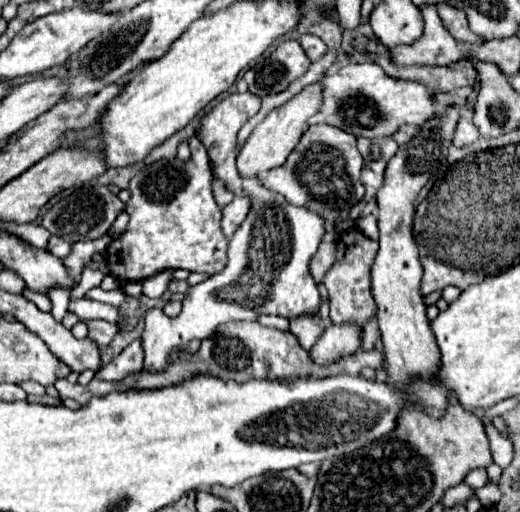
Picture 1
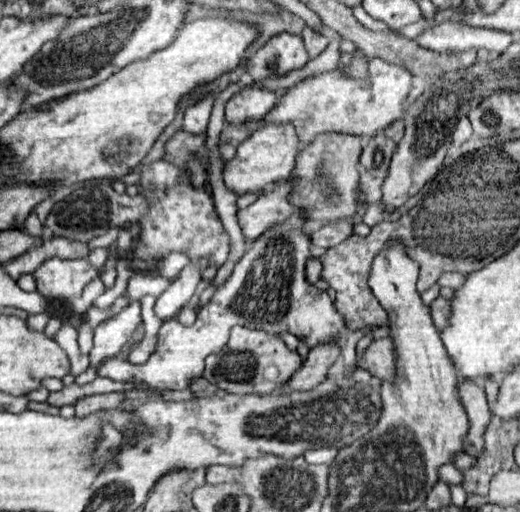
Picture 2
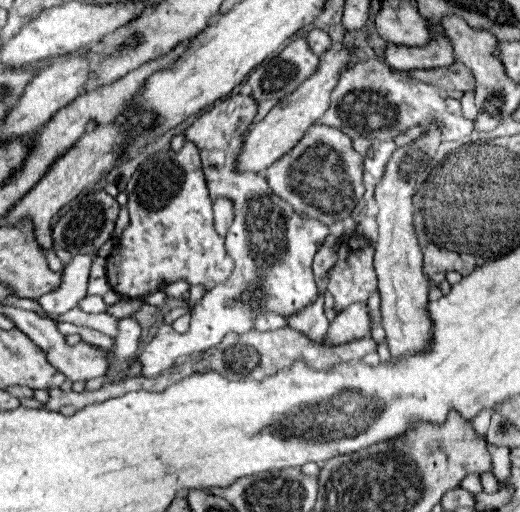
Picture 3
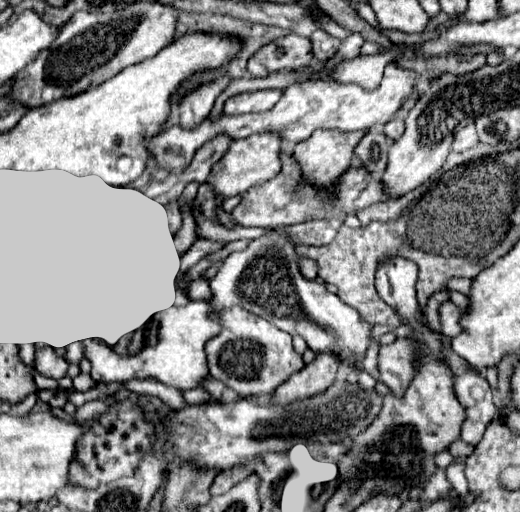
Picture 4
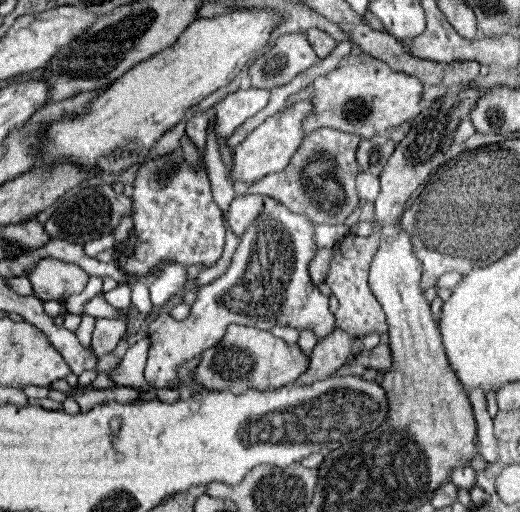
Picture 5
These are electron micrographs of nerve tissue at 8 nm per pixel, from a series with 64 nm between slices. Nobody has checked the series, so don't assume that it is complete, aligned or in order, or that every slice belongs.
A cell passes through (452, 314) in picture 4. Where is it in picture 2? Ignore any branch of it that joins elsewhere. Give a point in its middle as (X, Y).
(441, 309)

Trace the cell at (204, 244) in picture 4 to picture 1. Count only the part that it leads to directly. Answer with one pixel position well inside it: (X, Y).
(157, 286)

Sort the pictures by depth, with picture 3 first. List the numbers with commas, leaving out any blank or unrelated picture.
3, 1, 5, 2, 4

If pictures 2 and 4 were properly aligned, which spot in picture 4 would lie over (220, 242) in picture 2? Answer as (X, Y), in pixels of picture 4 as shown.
(214, 234)

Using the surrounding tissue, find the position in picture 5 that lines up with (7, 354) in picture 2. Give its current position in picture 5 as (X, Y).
(9, 355)

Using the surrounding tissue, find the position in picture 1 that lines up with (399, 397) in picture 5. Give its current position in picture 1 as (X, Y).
(400, 402)

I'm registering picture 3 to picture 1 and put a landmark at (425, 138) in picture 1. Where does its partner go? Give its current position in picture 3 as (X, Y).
(421, 135)

